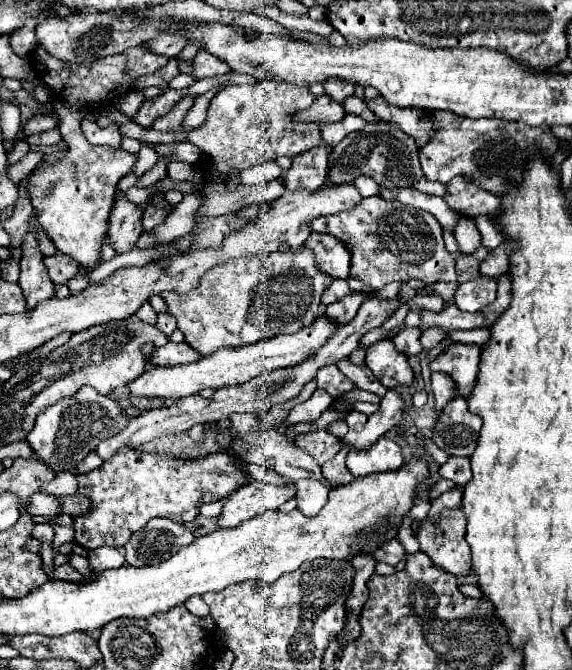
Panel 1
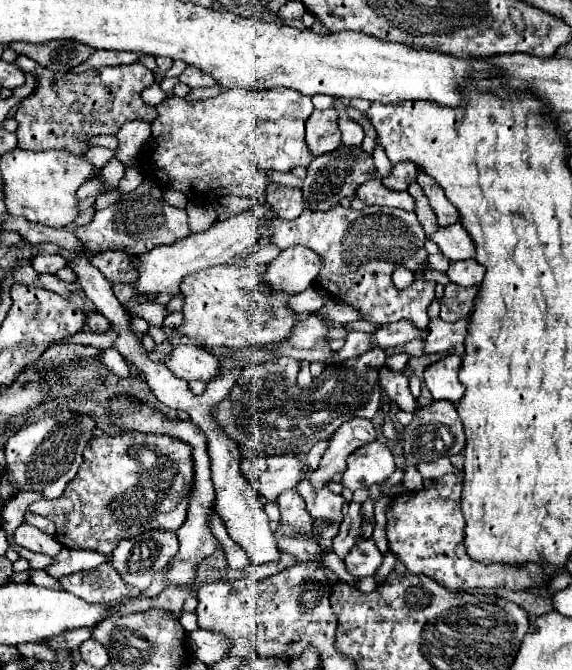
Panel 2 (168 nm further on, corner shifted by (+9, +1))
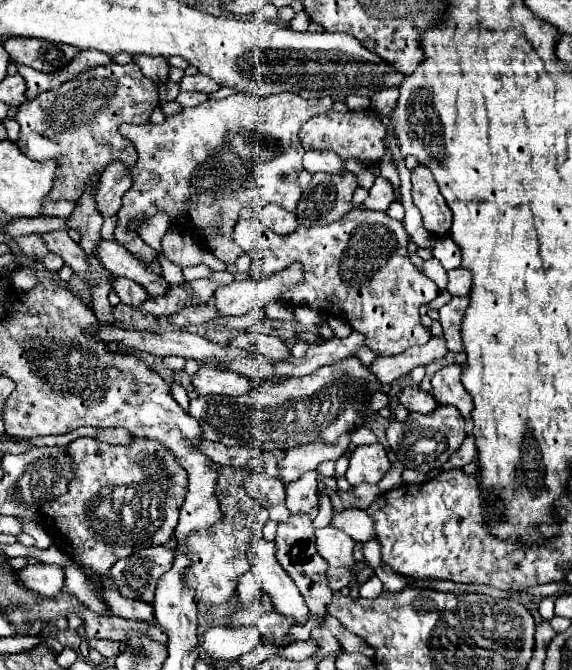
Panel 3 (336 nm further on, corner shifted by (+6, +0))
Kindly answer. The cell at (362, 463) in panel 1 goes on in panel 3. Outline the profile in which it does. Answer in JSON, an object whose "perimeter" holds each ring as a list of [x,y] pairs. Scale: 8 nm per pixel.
{"perimeter":[[[381,443],[363,445],[351,453],[351,461],[349,461],[345,479],[353,487],[361,483],[379,483],[379,479],[389,469],[391,469],[391,461],[387,457],[387,449]]]}

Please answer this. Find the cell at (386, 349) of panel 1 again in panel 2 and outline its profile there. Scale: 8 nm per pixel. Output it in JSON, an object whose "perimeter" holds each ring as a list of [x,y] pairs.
{"perimeter":[[[382,368],[380,370],[380,382],[382,382],[382,390],[390,396],[392,402],[398,404],[400,410],[416,412],[416,408],[418,408],[416,398],[412,396],[412,392],[408,388],[408,378],[402,372],[392,374],[390,370]]]}

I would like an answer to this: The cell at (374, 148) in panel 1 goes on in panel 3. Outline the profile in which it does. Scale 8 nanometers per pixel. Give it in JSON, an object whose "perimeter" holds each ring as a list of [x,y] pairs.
{"perimeter":[[[351,171],[341,173],[315,173],[297,203],[297,221],[303,227],[327,225],[341,219],[351,211],[351,197],[357,189],[357,175]]]}

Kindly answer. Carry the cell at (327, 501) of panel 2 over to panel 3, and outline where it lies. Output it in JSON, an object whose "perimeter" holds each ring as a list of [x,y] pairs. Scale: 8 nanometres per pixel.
{"perimeter":[[[329,525],[315,531],[317,551],[331,567],[351,567],[355,541],[341,529]]]}

